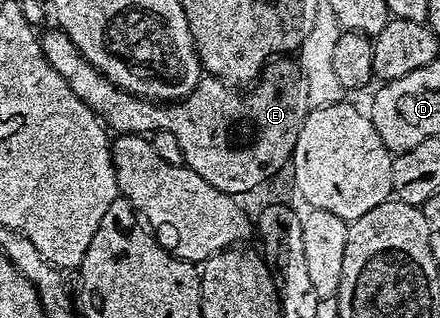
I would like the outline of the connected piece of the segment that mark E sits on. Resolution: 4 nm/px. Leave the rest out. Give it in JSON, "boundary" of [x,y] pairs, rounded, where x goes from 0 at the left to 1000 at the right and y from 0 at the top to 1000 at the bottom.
{"boundary":[[[116,88],[105,110],[93,110],[91,129],[109,201],[145,239],[145,264],[155,264],[261,425],[348,428],[359,409],[391,415],[391,428],[409,440],[416,513],[445,541],[445,553],[464,553],[482,591],[500,591],[500,604],[525,616],[552,616],[600,582],[648,522],[652,531],[668,494],[673,428],[682,428],[682,403],[707,343],[680,198],[657,195],[661,186],[650,176],[616,192],[584,255],[552,280],[559,283],[552,296],[541,286],[548,280],[502,245],[468,239],[416,318],[370,327],[311,308],[257,270],[141,94]]]}

